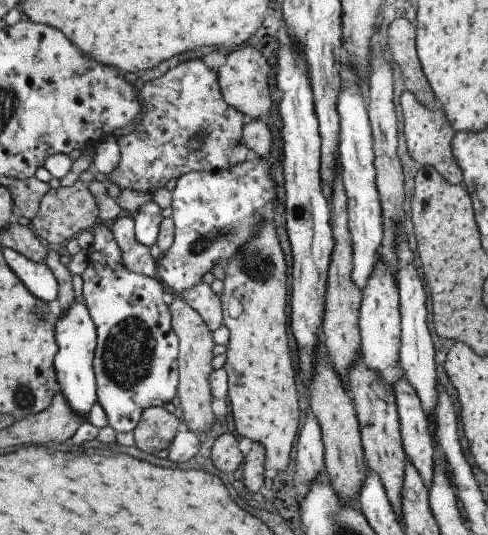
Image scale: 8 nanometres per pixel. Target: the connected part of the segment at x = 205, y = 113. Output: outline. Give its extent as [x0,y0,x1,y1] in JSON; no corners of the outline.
[106,57,250,194]

